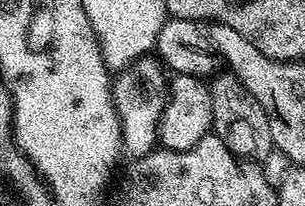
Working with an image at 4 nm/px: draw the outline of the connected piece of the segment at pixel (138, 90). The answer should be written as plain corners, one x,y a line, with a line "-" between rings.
147,54
133,60
113,77
110,94
122,131
122,145
130,158
146,156
155,151
158,139
158,124
166,109
168,95
168,72
157,55

